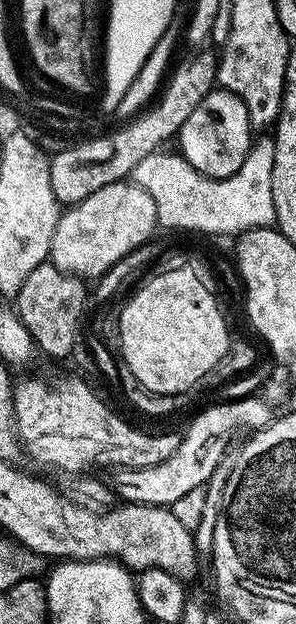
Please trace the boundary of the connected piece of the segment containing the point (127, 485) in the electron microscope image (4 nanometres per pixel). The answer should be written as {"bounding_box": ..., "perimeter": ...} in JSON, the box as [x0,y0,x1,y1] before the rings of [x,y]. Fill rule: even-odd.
{"bounding_box":[112,397,276,507],"perimeter":[[[259,397],[240,398],[233,401],[218,401],[215,407],[206,407],[190,423],[190,428],[178,440],[176,453],[168,457],[168,461],[160,461],[160,465],[151,467],[124,467],[113,472],[112,490],[122,503],[139,503],[140,505],[156,505],[170,507],[184,493],[205,485],[227,458],[226,450],[238,430],[253,433],[267,427],[276,418],[273,411]]]}

